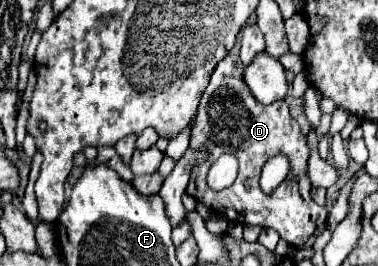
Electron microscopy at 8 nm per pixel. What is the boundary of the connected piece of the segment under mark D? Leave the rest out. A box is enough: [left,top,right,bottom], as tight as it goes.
[190,52,326,248]

